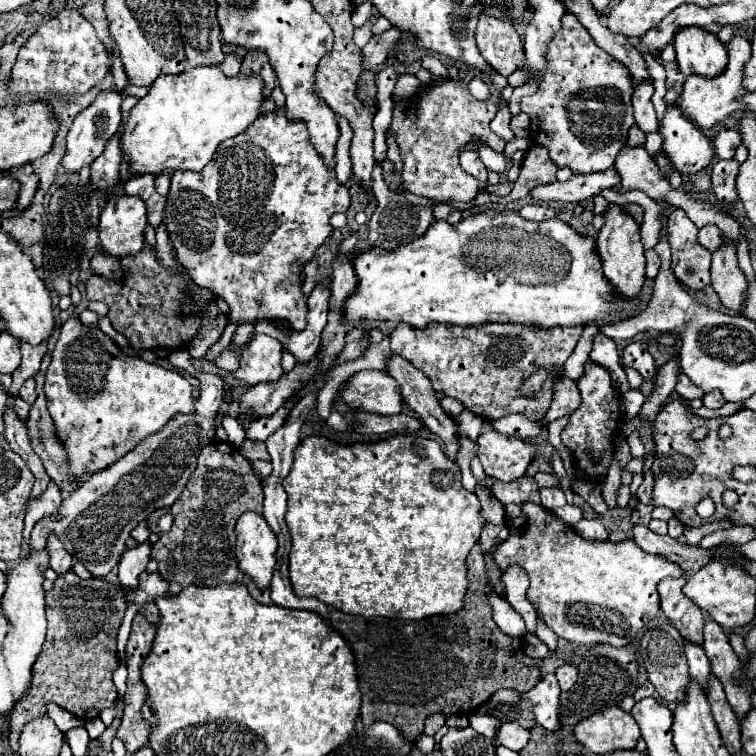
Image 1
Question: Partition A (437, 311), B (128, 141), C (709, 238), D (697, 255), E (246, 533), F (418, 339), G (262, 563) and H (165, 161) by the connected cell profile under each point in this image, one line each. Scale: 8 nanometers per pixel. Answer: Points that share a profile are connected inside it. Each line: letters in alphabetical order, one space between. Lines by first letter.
A
B H
C
D
E G
F

